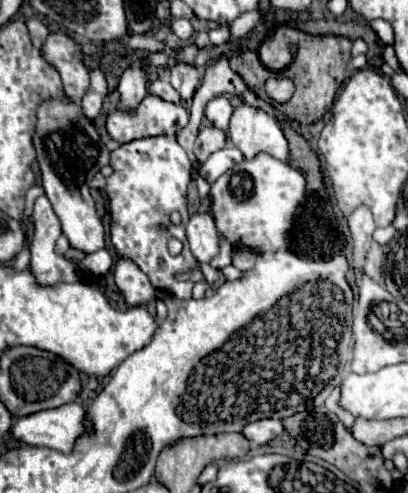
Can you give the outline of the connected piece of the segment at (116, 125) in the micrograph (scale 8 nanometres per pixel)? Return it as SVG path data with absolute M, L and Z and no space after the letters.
M147 94L135 114L113 112L107 118L107 132L119 144L127 144L149 136L175 136L187 122L189 114L183 106Z

